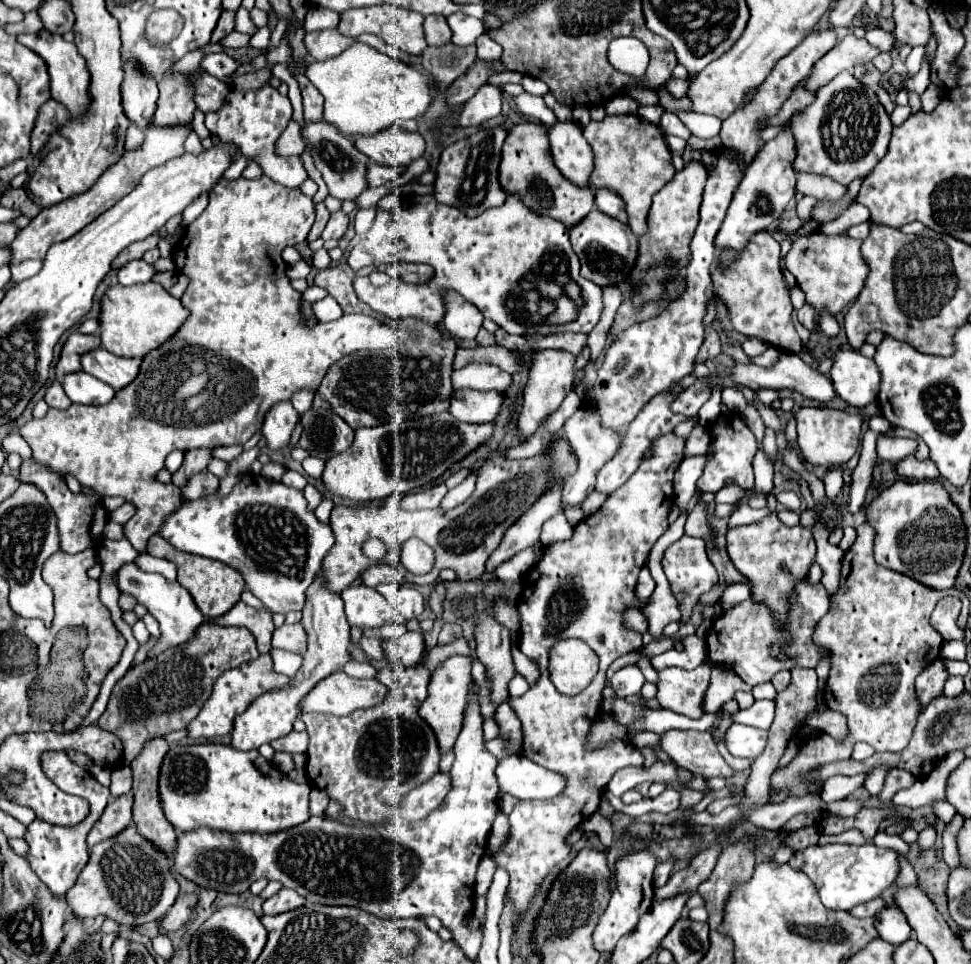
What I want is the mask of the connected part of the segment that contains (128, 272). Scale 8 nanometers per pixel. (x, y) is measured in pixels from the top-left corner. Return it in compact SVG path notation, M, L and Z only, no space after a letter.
M131 260L127 262L119 272L117 272L117 280L123 286L135 286L135 284L143 284L149 282L153 278L155 270L151 264L147 264L145 260Z

